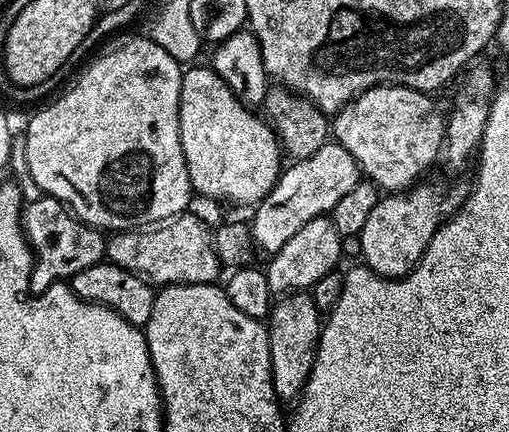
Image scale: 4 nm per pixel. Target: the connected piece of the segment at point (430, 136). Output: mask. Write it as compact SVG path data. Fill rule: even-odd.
M388 83L363 91L344 105L333 119L333 139L357 161L360 172L383 193L414 187L440 158L445 115L432 96L412 87Z

